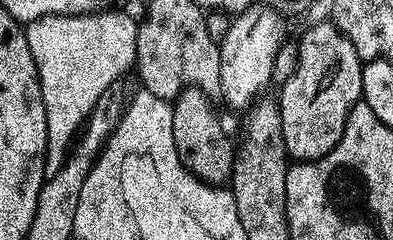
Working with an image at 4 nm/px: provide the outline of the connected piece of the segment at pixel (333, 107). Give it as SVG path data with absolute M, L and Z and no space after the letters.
M332 21L317 22L297 42L297 67L288 80L280 83L281 123L283 136L286 138L285 150L290 156L296 155L297 146L293 138L317 138L316 157L327 156L339 144L343 136L343 128L347 124L347 116L356 102L362 101L361 96L361 68L363 59L355 52L351 40L341 33Z

